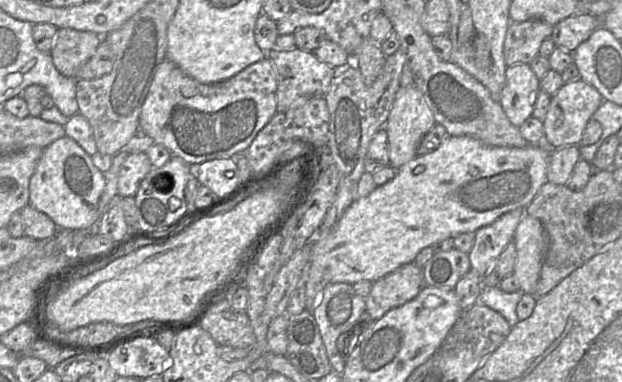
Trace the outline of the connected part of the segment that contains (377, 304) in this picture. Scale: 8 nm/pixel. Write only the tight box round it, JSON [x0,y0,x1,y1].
[365,261,425,321]

